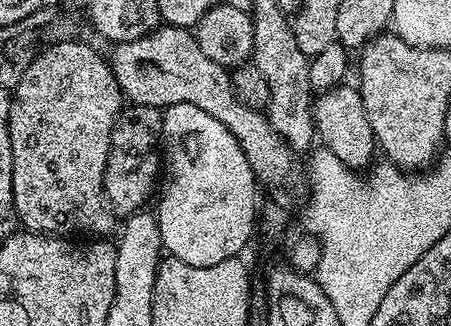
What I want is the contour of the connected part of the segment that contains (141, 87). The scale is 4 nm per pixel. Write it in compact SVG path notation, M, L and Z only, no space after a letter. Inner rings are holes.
M162 26L148 36L118 44L112 49L113 73L119 82L126 101L146 104L162 110L187 102L207 110L211 118L219 118L239 142L253 175L262 185L281 188L297 176L298 153L279 134L273 132L268 115L256 108L248 108L238 100L233 89L233 77L219 62L211 62L203 50L199 50L196 35L188 28Z

